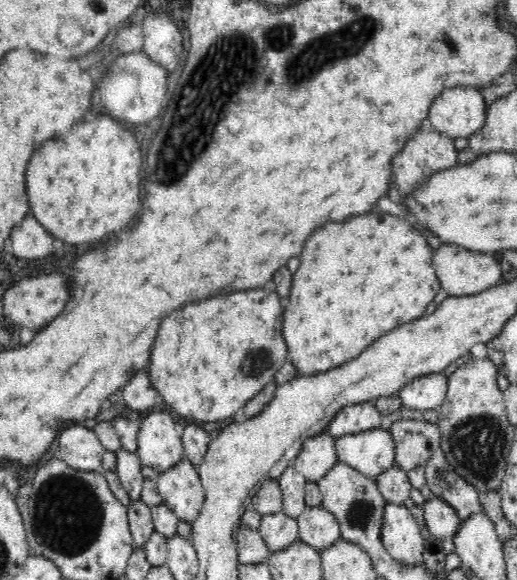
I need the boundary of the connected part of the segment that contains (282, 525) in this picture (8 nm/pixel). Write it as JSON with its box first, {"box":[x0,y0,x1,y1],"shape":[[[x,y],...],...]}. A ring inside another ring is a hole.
{"box":[258,512,300,553],"shape":[[[283,512],[263,516],[258,530],[272,553],[300,540],[298,523]]]}

